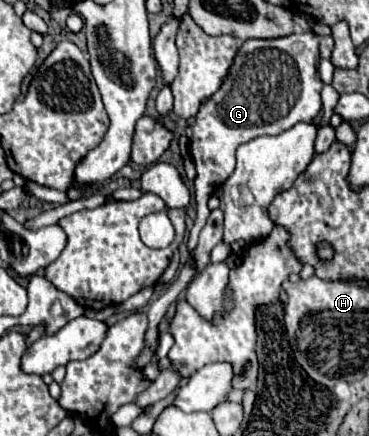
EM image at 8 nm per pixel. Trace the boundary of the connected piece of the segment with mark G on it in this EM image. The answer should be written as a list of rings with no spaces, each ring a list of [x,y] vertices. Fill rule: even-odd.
[[[312,31],[292,33],[280,39],[244,41],[220,89],[200,107],[198,115],[188,125],[186,137],[190,141],[190,157],[196,165],[194,197],[198,211],[188,237],[190,251],[196,247],[198,233],[210,215],[206,207],[210,195],[234,171],[236,149],[260,135],[278,135],[296,123],[314,123],[314,117],[322,109],[320,91],[324,85],[318,75],[318,41],[320,39]],[[292,61],[296,69],[292,69]]]

